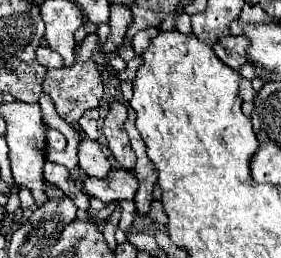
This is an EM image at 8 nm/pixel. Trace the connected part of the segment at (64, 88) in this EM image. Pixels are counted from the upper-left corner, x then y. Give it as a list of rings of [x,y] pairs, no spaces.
[[[96,33],[86,35],[86,39],[82,43],[76,45],[74,51],[74,63],[70,67],[60,67],[60,69],[48,69],[46,79],[42,83],[44,93],[48,93],[54,101],[56,113],[70,125],[76,125],[78,119],[88,111],[98,107],[100,99],[102,99],[102,77],[98,73],[98,65],[94,63],[92,55],[96,53]]]

